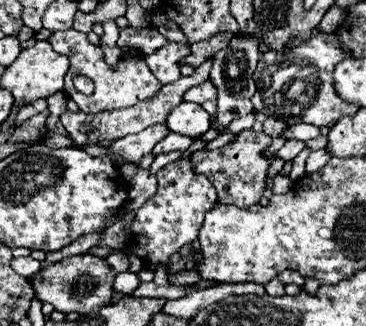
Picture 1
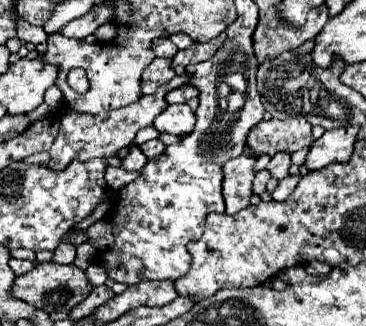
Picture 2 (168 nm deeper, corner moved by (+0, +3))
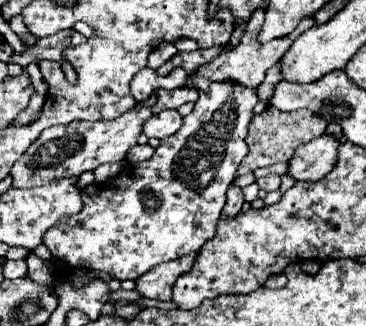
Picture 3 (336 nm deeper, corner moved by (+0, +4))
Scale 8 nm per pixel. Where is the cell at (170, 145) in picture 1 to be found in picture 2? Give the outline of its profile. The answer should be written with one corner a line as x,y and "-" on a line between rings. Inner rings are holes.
150,140
150,142
146,142
146,144
138,146
138,148
144,152
146,158
156,158
156,156
160,156
160,152
164,152
166,146
160,140

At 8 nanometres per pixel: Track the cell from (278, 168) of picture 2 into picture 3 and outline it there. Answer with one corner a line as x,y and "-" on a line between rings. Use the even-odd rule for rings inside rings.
270,173
270,175
266,175
266,177
256,179
256,183
258,183
260,189
264,189
264,191
276,191
276,189
280,187
280,175

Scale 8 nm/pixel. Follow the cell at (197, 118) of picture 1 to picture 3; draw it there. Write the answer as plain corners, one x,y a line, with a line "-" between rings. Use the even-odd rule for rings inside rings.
164,109
156,115
152,115
146,123
142,133
148,137
156,137
156,139
164,139
168,135
174,135
178,131
182,123
182,115
176,109

